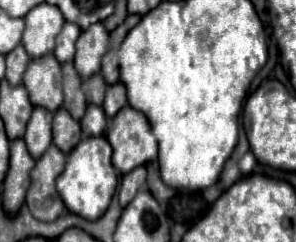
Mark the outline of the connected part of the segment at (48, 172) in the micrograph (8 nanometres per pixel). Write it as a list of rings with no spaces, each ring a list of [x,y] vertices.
[[[50,145],[32,169],[32,185],[26,195],[26,205],[40,221],[54,221],[64,211],[64,203],[54,185],[64,163],[66,155],[56,145]]]

